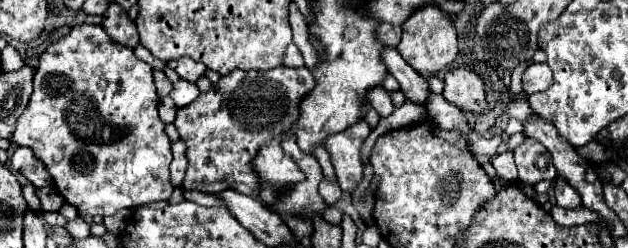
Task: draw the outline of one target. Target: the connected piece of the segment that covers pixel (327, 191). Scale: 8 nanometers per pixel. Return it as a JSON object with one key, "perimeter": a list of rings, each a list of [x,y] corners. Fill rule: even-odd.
{"perimeter":[[[326,177],[322,179],[322,185],[318,187],[318,193],[320,193],[320,197],[326,201],[326,205],[334,205],[334,203],[342,197],[342,191],[340,191],[338,183],[328,181]]]}

